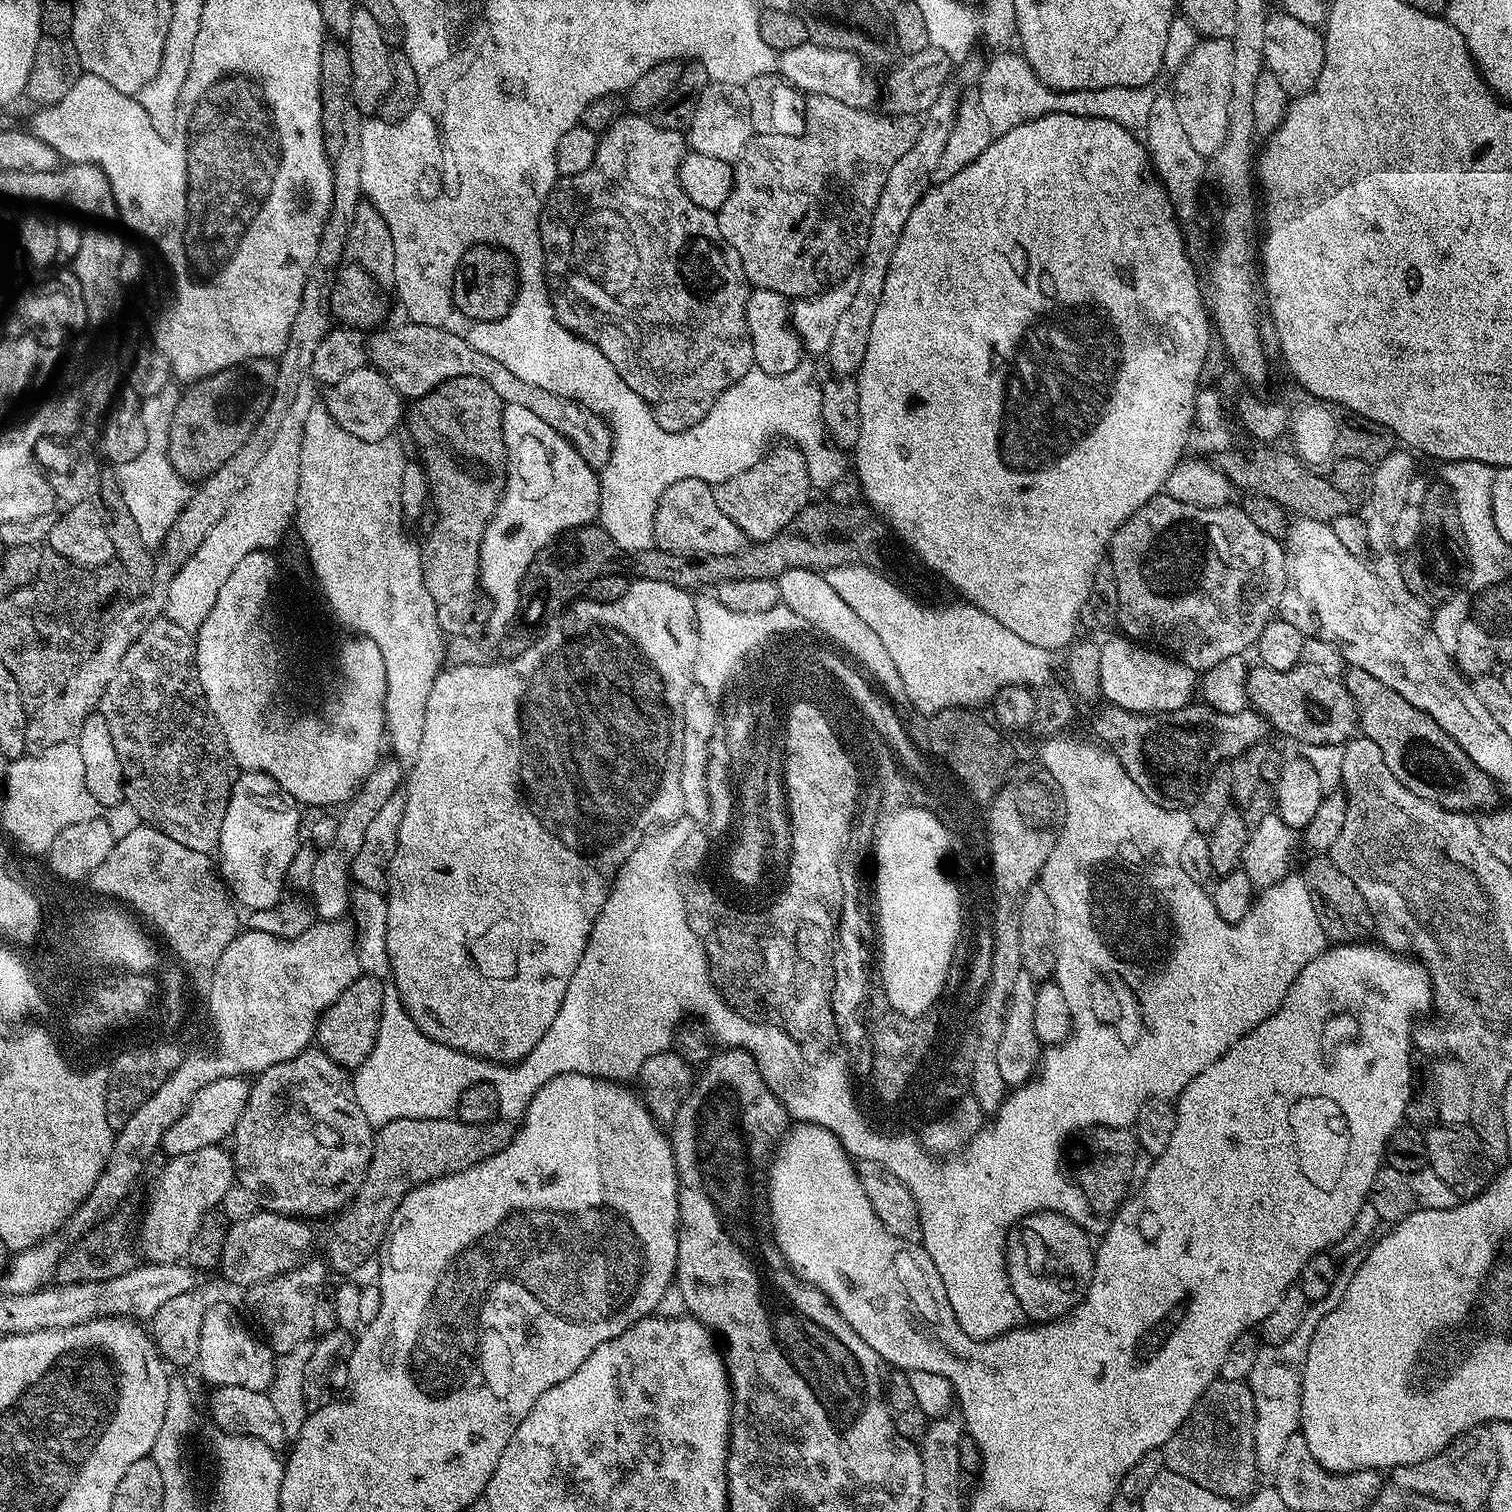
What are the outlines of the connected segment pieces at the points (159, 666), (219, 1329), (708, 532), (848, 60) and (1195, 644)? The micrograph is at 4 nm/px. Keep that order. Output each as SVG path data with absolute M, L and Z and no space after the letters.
M152 618L140 629L136 640L132 641L121 656L121 664L118 666L114 678L106 686L98 707L99 715L106 718L106 726L110 726L110 738L114 738L114 751L118 754L118 762L122 762L122 774L124 775L124 798L128 802L131 811L145 825L152 825L158 831L165 832L174 841L180 842L190 850L204 853L215 853L219 849L219 835L222 832L222 822L226 817L227 804L230 802L231 790L235 786L238 777L236 760L230 754L230 746L226 746L226 734L218 726L214 714L204 697L202 682L198 682L198 666L196 665L196 641L193 633L182 630L173 620L167 618Z
M209 1303L206 1314L202 1317L202 1338L198 1341L196 1364L200 1368L200 1376L208 1386L246 1386L246 1390L267 1392L272 1386L277 1357L267 1343L249 1327L245 1317L241 1316L232 1304Z
M682 478L682 482L666 486L662 498L658 498L658 510L654 514L654 538L655 547L664 552L701 556L734 554L746 540L743 530L722 514L713 485L698 478Z
M811 42L794 46L794 50L779 53L778 72L785 81L789 80L796 88L801 88L808 96L825 96L846 102L846 106L871 109L872 104L881 99L882 92L878 80L867 72L865 61L852 52L837 48L824 48L821 44Z
M1161 494L1150 498L1134 515L1126 518L1126 522L1122 522L1122 526L1118 526L1114 537L1111 538L1111 546L1108 548L1108 559L1114 566L1114 574L1118 581L1119 614L1117 625L1121 633L1128 636L1129 639L1151 644L1175 654L1184 664L1197 672L1210 669L1225 658L1243 655L1246 649L1249 651L1255 645L1257 638L1261 636L1262 630L1279 611L1282 594L1285 593L1288 581L1283 543L1270 538L1270 534L1262 534L1262 530L1258 530L1258 526L1254 526L1254 522L1250 522L1243 507L1232 507L1199 508L1190 506L1186 502L1178 502L1178 498L1170 498L1166 494Z

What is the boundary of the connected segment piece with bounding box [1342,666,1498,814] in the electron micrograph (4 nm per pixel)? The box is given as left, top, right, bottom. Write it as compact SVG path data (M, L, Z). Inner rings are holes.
M1348 666L1342 679L1356 703L1359 731L1382 750L1382 762L1386 762L1390 774L1394 774L1406 790L1451 812L1480 814L1497 807L1497 785L1457 746L1454 738L1434 722L1434 718L1410 706L1402 694L1382 683L1377 673Z

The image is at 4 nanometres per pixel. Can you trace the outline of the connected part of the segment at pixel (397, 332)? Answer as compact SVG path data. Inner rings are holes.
M403 323L397 328L381 327L367 337L371 367L382 373L400 391L401 397L414 401L430 394L439 384L447 380L463 376L482 378L490 382L490 386L494 386L498 398L502 398L505 404L526 406L526 410L534 410L534 414L538 414L542 422L554 426L554 430L558 430L570 441L574 450L578 450L578 454L586 458L591 468L599 470L608 465L612 453L612 427L603 416L591 412L577 400L550 394L550 390L541 390L531 382L518 378L512 371L506 370L506 366L502 366L500 360L490 358L490 354L482 350L474 350L474 346L470 346L468 339L461 333L459 336L456 332L447 332L449 329L444 326Z

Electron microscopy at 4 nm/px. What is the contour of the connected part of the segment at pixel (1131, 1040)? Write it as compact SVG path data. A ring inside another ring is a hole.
M1064 738L1045 739L1040 744L1041 748L1038 749L1041 762L1044 763L1048 773L1058 782L1064 799L1064 826L1060 829L1060 835L1056 837L1056 848L1050 854L1050 858L1046 858L1046 866L1040 871L1038 884L1039 887L1046 890L1046 898L1050 898L1050 906L1054 906L1054 922L1056 923L1056 938L1058 941L1054 982L1062 990L1063 996L1066 997L1066 1006L1070 1006L1072 1032L1065 1038L1064 1043L1060 1044L1058 1066L1056 1064L1050 1066L1048 1068L1050 1072L1046 1072L1042 1082L1036 1086L1036 1096L1028 1096L1028 1136L1026 1134L986 1136L984 1154L964 1154L970 1139L970 1131L968 1132L968 1100L970 1104L972 1095L969 1071L972 1059L980 1050L983 1056L992 1057L997 1061L997 1067L1001 1067L1001 1041L1004 1041L1005 1028L1008 1028L1008 1017L1011 1011L1008 1002L1002 1002L1002 1000L1006 1000L1004 996L998 996L996 992L990 990L992 984L996 984L996 980L991 976L993 967L989 968L990 976L984 978L984 984L982 984L980 994L982 994L984 1004L980 1004L978 1016L976 1018L966 1016L964 1020L958 1020L944 1034L950 1040L940 1040L940 1054L936 1054L936 1058L930 1054L932 1060L924 1060L924 1066L928 1066L930 1072L936 1070L936 1072L932 1072L934 1074L934 1088L932 1088L934 1094L930 1096L930 1100L928 1100L928 1096L920 1098L920 1092L906 1092L906 1088L902 1088L902 1092L896 1098L888 1100L880 1094L880 1088L878 1088L876 1080L844 1079L844 1088L848 1088L848 1100L852 1100L852 1108L856 1108L856 1116L860 1116L860 1124L864 1124L864 1132L854 1130L850 1126L852 1122L842 1122L842 1116L826 1116L826 1108L822 1108L825 1098L821 1097L822 1074L820 1072L813 1074L806 1066L772 1066L772 1050L756 1050L756 1054L752 1056L766 1082L766 1086L780 1099L791 1119L798 1122L807 1122L813 1126L820 1125L831 1130L836 1135L836 1139L842 1142L849 1156L874 1159L883 1168L890 1170L890 1174L894 1174L896 1178L908 1181L908 1187L912 1188L914 1202L918 1206L918 1214L920 1215L919 1239L923 1243L926 1254L930 1254L934 1266L938 1266L938 1275L942 1277L942 1286L946 1286L946 1298L950 1298L950 1310L954 1310L954 1314L958 1318L958 1326L962 1326L964 1333L975 1340L993 1340L995 1336L1001 1336L1012 1331L1013 1328L1021 1327L1022 1313L1018 1306L1018 1298L1014 1298L1014 1290L1008 1281L1008 1271L1004 1268L1004 1247L1008 1241L1008 1232L1020 1219L1031 1215L1032 1212L1057 1212L1066 1218L1070 1218L1077 1226L1085 1230L1092 1230L1096 1220L1098 1220L1097 1213L1093 1212L1092 1207L1088 1205L1088 1199L1084 1197L1079 1186L1069 1177L1067 1180L1060 1173L1060 1155L1064 1152L1063 1144L1067 1142L1068 1135L1071 1132L1081 1131L1080 1133L1083 1133L1085 1130L1095 1130L1097 1128L1131 1129L1136 1123L1142 1106L1149 1100L1155 1098L1168 1102L1179 1097L1180 1092L1186 1090L1188 1083L1194 1078L1198 1078L1198 1074L1202 1074L1202 1070L1206 1070L1206 1066L1214 1066L1214 1062L1218 1062L1218 1058L1222 1058L1222 1054L1226 1054L1226 1050L1230 1050L1230 1046L1234 1046L1234 1042L1238 1042L1238 1038L1242 1038L1247 1032L1257 1028L1262 1021L1274 1014L1274 1010L1278 1010L1278 1006L1282 1006L1290 986L1294 986L1294 978L1298 978L1298 974L1302 974L1302 970L1306 970L1308 963L1315 956L1325 951L1326 948L1324 931L1318 922L1318 914L1312 905L1312 892L1306 886L1303 875L1300 874L1296 874L1296 876L1295 874L1289 874L1284 877L1284 881L1280 884L1263 889L1253 899L1252 909L1246 914L1246 918L1242 918L1242 922L1231 924L1222 918L1218 918L1218 910L1214 910L1214 902L1209 889L1203 884L1194 882L1194 878L1190 878L1190 874L1186 874L1186 870L1182 870L1180 851L1183 844L1186 843L1186 838L1190 838L1194 831L1191 811L1182 808L1154 806L1154 802L1150 802L1150 798L1146 798L1146 794L1142 794L1142 790L1138 790L1134 778L1130 778L1130 774L1126 774L1126 770L1118 762L1118 758L1112 755L1107 747L1096 742L1087 744L1084 740L1062 739ZM928 1102L930 1102L932 1114L928 1118L926 1136L928 1136L928 1142L934 1150L936 1160L940 1162L937 1165L936 1163L929 1163L927 1156L919 1151L919 1148L928 1148L928 1144L924 1144L924 1140L914 1142L916 1136L912 1134L912 1128L916 1130L916 1124L920 1124L918 1114L928 1114L930 1112L930 1110L926 1110Z

